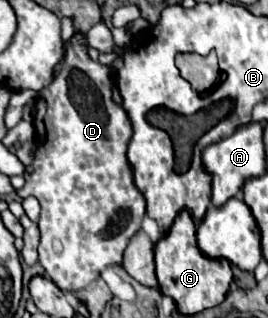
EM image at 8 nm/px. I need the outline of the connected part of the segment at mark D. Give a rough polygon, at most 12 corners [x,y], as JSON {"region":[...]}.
{"region":[[86,33],[36,97],[16,193],[62,291],[122,265],[146,203]]}

